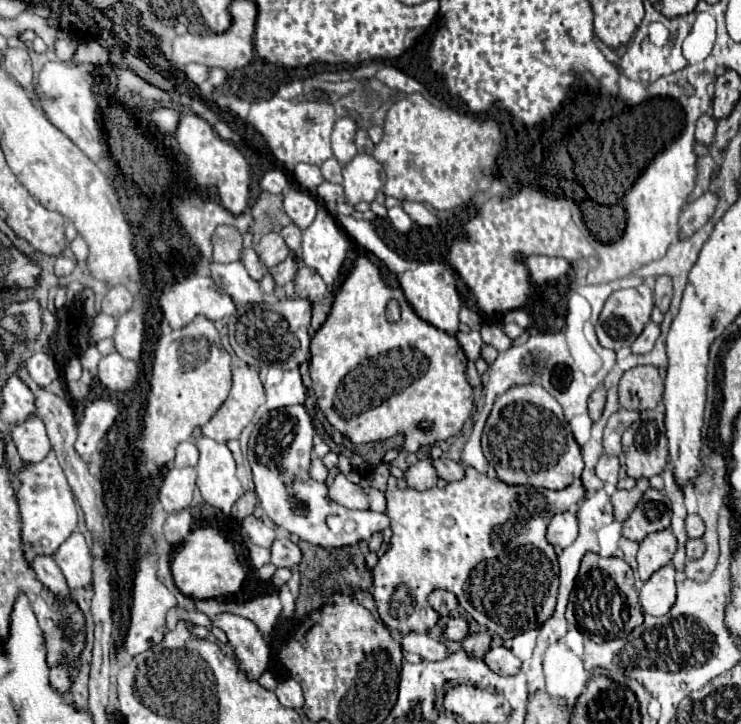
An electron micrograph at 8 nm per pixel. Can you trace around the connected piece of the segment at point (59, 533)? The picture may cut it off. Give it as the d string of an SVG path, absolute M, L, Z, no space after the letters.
M54 450L42 462L24 462L22 468L14 474L18 478L16 498L22 512L22 544L24 544L24 560L28 564L34 562L36 556L54 556L58 546L74 532L78 522L74 494L68 486L62 466Z

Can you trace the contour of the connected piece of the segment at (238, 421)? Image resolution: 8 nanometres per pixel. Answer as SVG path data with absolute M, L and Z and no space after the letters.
M240 366L232 370L232 388L220 410L202 426L204 436L224 444L230 438L238 438L250 424L256 408L264 402L264 386L258 370Z

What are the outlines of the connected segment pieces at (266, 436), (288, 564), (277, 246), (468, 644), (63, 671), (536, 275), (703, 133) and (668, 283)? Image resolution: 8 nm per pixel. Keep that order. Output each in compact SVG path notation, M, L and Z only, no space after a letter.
M302 404L272 410L254 426L248 442L248 462L254 474L256 494L270 520L276 526L298 534L302 540L324 548L350 546L370 538L378 530L390 528L388 514L336 506L328 498L328 486L310 478L308 470L312 462L312 438L314 424Z
M278 538L274 540L274 566L280 568L292 568L300 562L300 548L290 538Z
M268 232L256 244L256 252L258 252L258 258L270 268L270 266L276 266L278 262L282 262L290 250L278 232Z
M476 632L476 634L468 634L462 640L462 646L464 646L466 652L482 658L486 654L486 650L490 648L490 642L492 642L492 634L490 632Z
M64 662L56 664L50 668L50 684L52 688L56 688L58 692L66 694L72 686L72 678L70 678L70 666L66 666Z
M528 256L526 266L530 270L530 278L538 284L548 280L556 280L570 270L570 262L564 258L550 258L550 256Z
M702 114L696 128L696 140L710 146L714 140L714 132L716 132L716 120L710 114Z
M658 276L656 278L656 288L654 288L654 302L656 306L666 312L672 300L672 278L668 276Z

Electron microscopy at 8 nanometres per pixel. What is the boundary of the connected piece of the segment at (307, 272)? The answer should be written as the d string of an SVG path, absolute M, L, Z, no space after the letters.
M298 260L298 274L294 278L294 284L298 296L308 298L312 302L312 328L318 330L330 312L332 294L328 292L324 280L314 270L306 268L300 260Z

